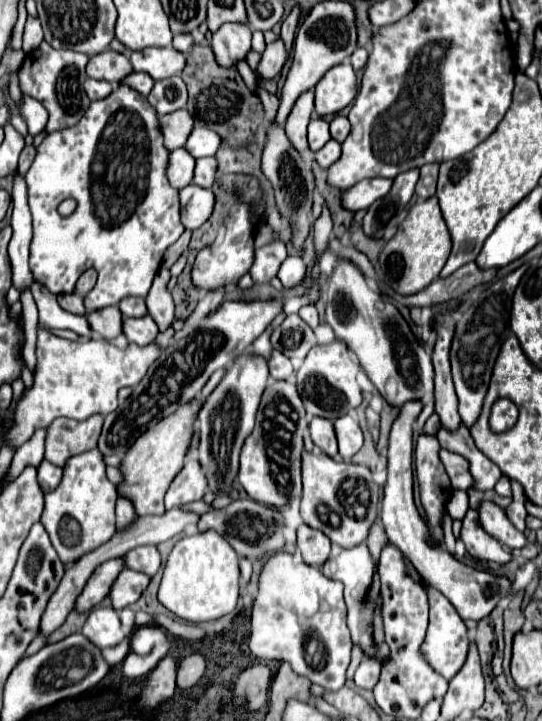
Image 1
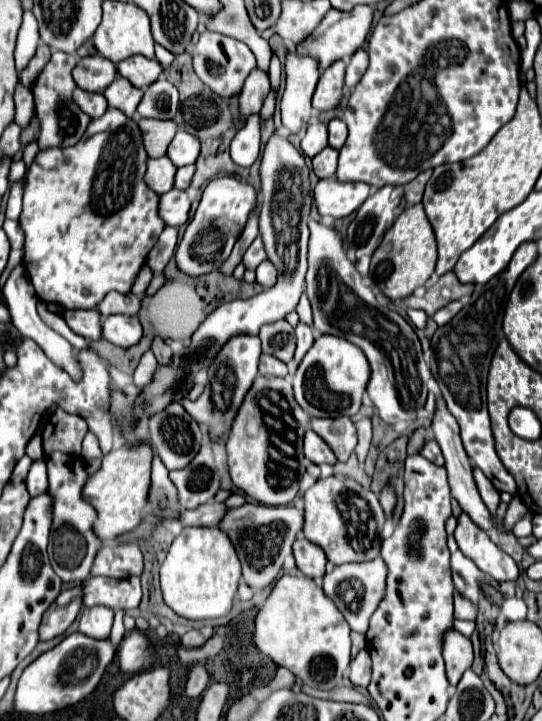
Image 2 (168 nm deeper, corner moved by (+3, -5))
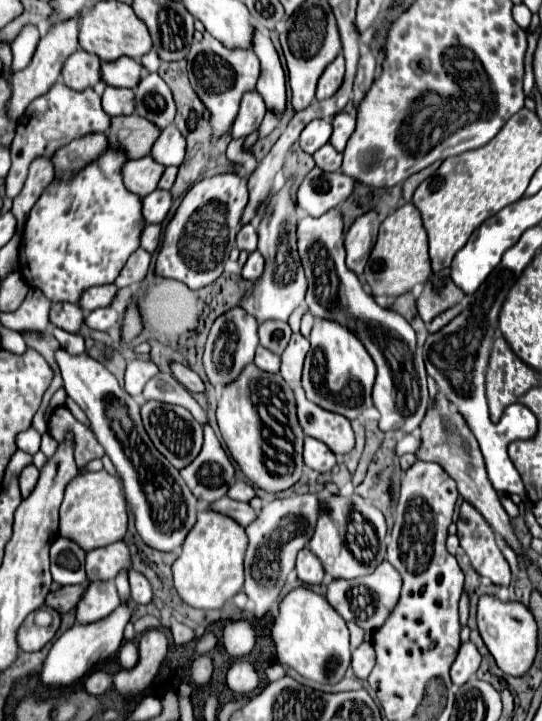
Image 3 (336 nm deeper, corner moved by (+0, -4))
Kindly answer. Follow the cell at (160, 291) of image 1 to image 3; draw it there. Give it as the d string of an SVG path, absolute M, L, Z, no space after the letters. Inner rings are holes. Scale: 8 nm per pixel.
M170 360L170 368L172 368L172 374L176 376L176 380L186 386L186 390L190 390L190 392L204 392L204 382L186 364L180 364L176 360Z

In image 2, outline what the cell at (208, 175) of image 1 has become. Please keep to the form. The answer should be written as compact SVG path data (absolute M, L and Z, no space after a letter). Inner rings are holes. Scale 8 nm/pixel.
M185 165L185 167L179 167L177 173L175 173L175 187L177 189L187 189L189 183L191 183L191 177L195 173L195 165Z

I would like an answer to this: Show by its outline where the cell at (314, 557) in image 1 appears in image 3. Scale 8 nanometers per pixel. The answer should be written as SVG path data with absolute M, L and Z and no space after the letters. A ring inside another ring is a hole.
M308 548L300 550L300 554L298 554L296 572L304 584L320 584L324 580L322 562L318 562L318 558Z

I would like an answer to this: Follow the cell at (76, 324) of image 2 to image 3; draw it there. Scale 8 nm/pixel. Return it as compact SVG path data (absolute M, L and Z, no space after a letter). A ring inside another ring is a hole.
M54 304L50 310L50 322L66 332L80 332L84 324L84 312L78 304Z

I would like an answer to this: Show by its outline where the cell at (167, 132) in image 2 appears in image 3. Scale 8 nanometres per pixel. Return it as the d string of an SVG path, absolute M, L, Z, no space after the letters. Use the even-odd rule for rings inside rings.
M132 114L132 116L112 118L108 142L122 146L128 152L128 158L138 160L150 154L158 136L160 136L160 128L154 126L154 122L138 114Z

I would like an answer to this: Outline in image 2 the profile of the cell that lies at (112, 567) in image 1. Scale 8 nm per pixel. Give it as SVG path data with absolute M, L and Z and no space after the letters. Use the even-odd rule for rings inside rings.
M81 587L61 591L55 603L51 603L51 607L43 613L43 619L39 625L39 641L49 641L57 635L63 635L67 627L75 621L81 605L83 605Z

